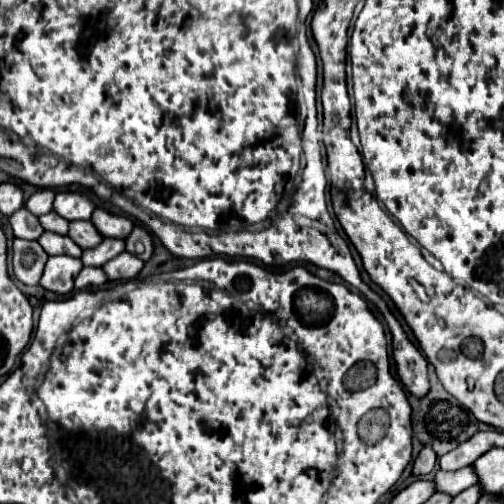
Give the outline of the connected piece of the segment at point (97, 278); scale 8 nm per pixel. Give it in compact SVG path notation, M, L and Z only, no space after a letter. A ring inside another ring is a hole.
M84 267L78 277L76 277L76 283L74 287L80 291L80 289L92 289L92 287L100 287L106 283L106 277L104 277L104 271L102 269L96 269L96 267Z

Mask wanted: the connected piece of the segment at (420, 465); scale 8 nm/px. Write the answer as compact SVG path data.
M422 447L422 451L418 453L418 457L412 463L412 475L428 475L436 465L436 455L432 453L432 449Z

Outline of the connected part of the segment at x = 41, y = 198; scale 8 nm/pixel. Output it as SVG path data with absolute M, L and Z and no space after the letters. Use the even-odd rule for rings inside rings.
M40 189L40 191L36 191L36 193L26 201L24 207L26 207L32 215L40 217L40 215L46 215L46 213L52 211L52 201L54 201L54 193L52 193L50 189Z

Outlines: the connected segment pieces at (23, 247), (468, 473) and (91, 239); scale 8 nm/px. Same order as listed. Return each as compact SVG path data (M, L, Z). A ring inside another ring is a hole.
M14 239L14 275L18 281L24 285L38 285L40 273L44 271L44 261L48 255L44 249L40 249L38 241L24 241L24 239Z
M464 467L464 469L452 471L452 473L436 471L432 481L436 483L436 491L438 493L446 493L450 497L456 497L464 489L476 485L476 477L472 477L472 467Z
M72 221L72 223L70 223L68 237L70 237L80 249L92 249L92 247L96 247L96 245L102 241L100 233L96 233L96 229L92 229L92 223L90 223L90 221Z

